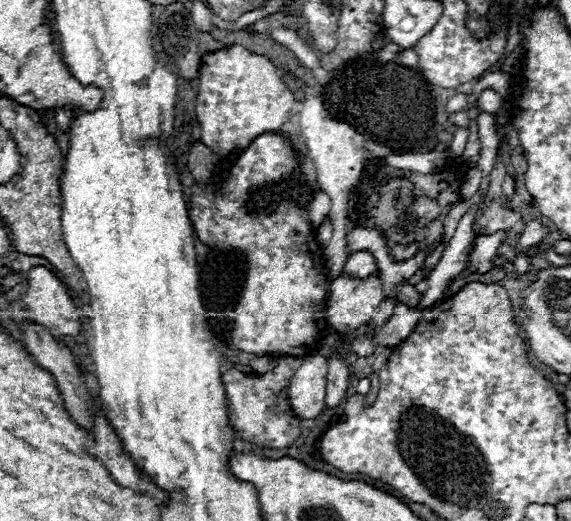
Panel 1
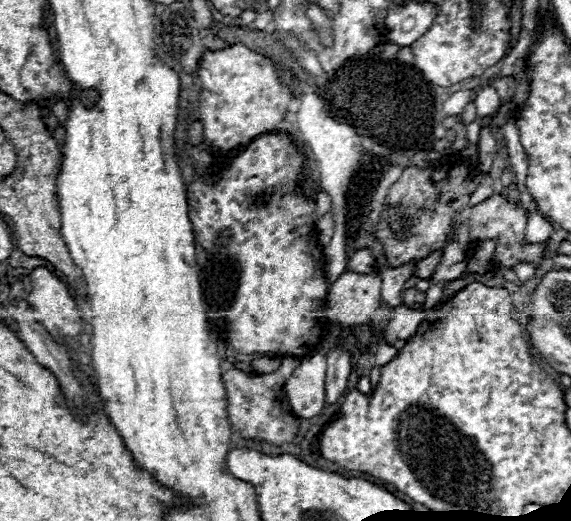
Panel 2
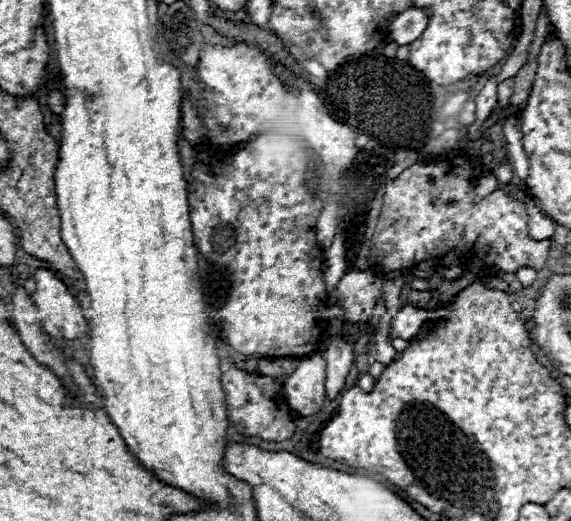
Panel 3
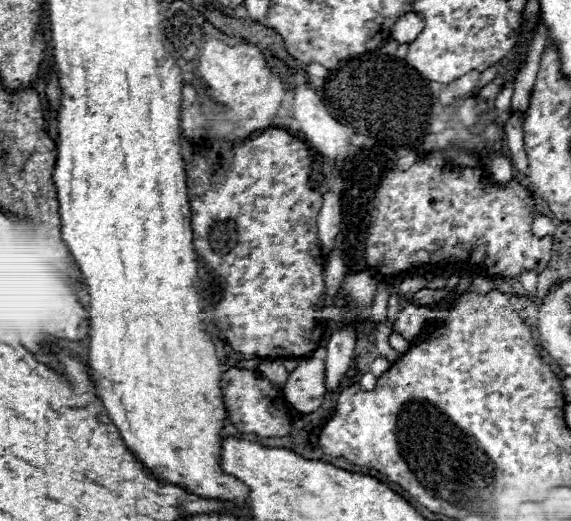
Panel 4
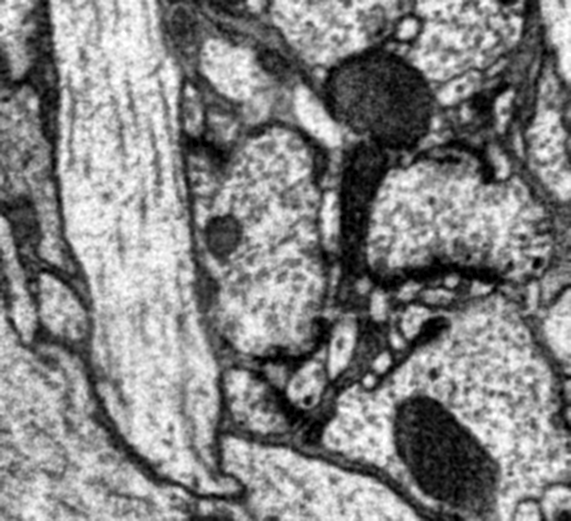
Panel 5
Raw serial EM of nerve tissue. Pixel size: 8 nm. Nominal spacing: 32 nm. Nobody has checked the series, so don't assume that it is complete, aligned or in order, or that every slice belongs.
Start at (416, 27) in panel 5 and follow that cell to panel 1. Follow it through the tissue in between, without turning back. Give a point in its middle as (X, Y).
(408, 19)

